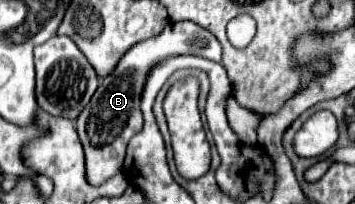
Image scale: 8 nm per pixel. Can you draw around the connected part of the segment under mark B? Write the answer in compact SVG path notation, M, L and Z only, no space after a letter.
M183 21L183 23L167 25L159 35L137 43L125 53L125 57L119 61L115 71L103 79L103 83L97 87L95 95L91 97L91 103L81 111L81 117L77 117L75 121L79 139L85 149L87 183L97 187L107 179L111 179L113 175L121 173L125 147L129 139L143 125L139 103L141 103L141 91L145 87L145 77L155 63L161 63L163 59L173 55L199 55L211 61L221 61L221 43L207 29Z

